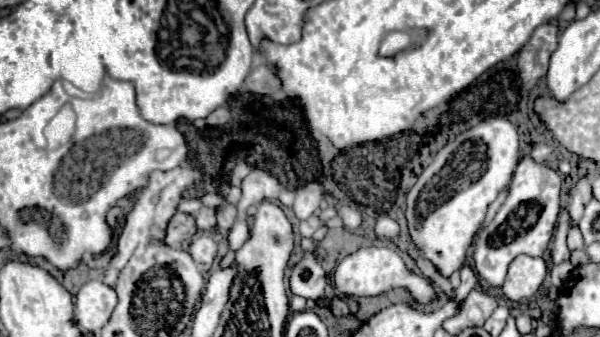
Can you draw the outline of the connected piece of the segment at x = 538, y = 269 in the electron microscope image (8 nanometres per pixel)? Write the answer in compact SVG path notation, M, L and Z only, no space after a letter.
M518 255L508 267L506 285L502 285L502 293L514 303L518 303L524 297L532 299L540 291L544 277L546 263L542 257Z

